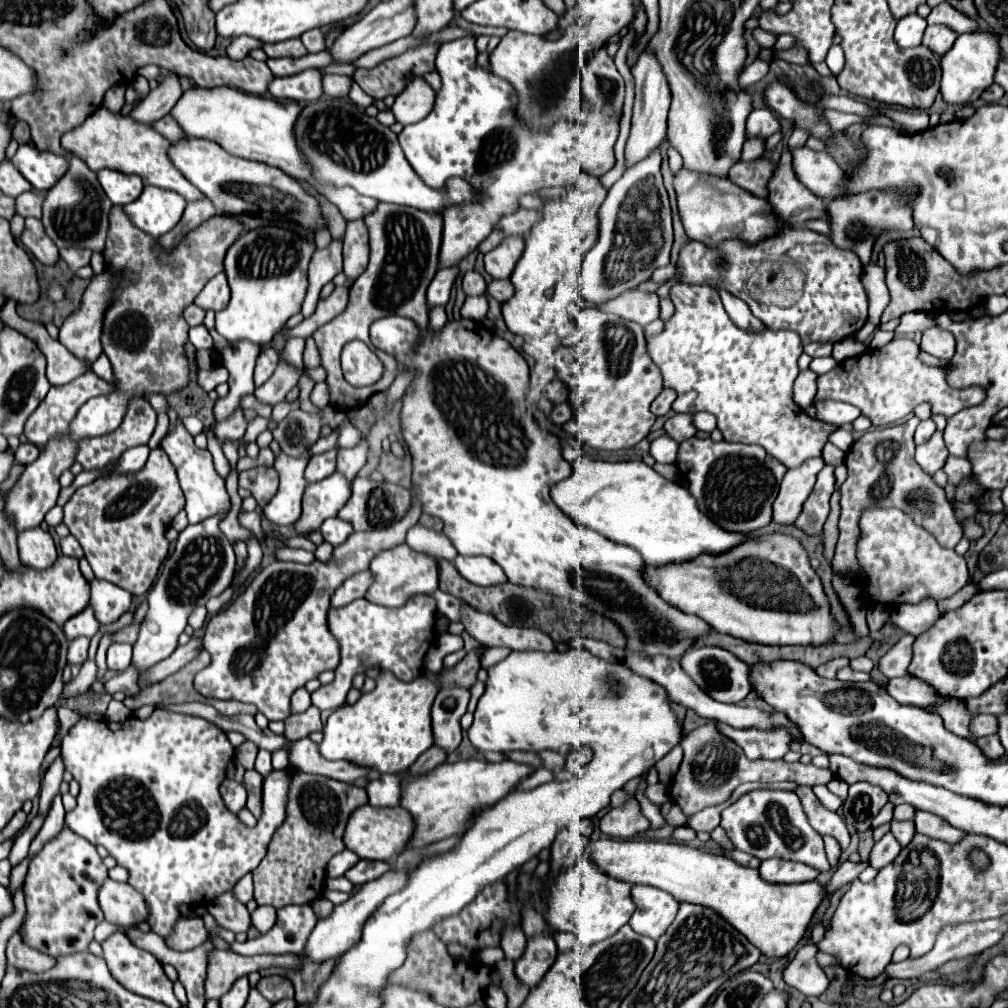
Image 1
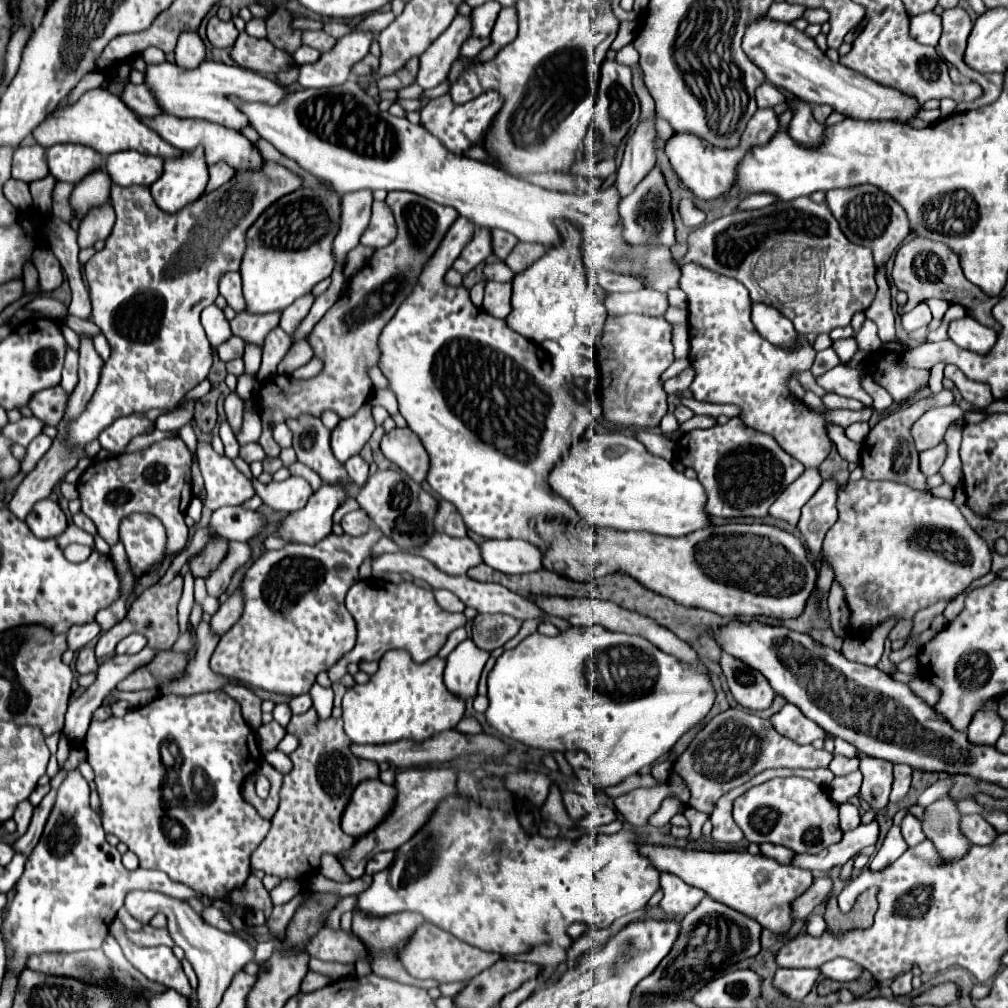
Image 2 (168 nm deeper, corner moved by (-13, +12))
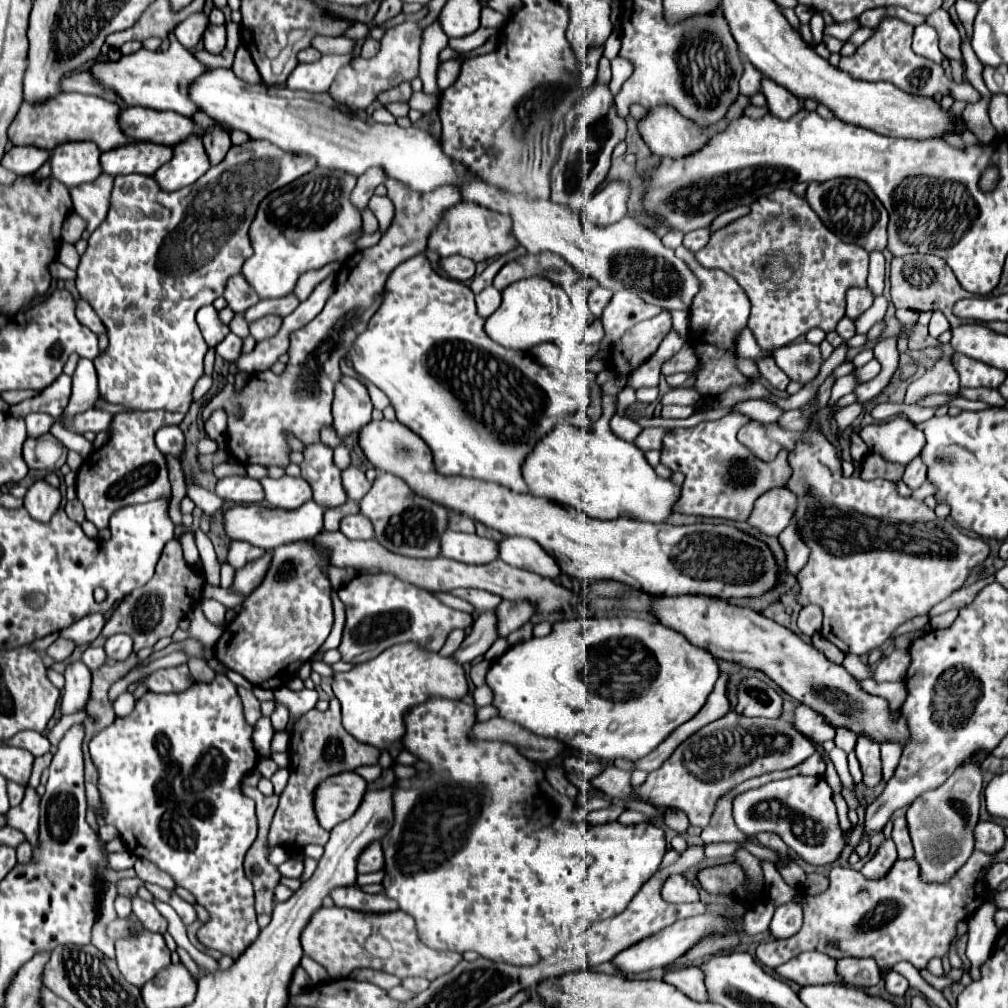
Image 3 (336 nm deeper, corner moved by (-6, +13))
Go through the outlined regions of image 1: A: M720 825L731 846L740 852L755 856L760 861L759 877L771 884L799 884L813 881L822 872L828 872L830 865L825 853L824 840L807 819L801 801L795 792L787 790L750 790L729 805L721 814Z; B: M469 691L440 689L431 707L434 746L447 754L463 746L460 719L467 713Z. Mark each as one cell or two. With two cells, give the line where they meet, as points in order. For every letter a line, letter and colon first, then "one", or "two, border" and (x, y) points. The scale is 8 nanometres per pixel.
A: two, border (760, 861), (769, 857), (783, 857), (811, 865), (819, 873)
B: one

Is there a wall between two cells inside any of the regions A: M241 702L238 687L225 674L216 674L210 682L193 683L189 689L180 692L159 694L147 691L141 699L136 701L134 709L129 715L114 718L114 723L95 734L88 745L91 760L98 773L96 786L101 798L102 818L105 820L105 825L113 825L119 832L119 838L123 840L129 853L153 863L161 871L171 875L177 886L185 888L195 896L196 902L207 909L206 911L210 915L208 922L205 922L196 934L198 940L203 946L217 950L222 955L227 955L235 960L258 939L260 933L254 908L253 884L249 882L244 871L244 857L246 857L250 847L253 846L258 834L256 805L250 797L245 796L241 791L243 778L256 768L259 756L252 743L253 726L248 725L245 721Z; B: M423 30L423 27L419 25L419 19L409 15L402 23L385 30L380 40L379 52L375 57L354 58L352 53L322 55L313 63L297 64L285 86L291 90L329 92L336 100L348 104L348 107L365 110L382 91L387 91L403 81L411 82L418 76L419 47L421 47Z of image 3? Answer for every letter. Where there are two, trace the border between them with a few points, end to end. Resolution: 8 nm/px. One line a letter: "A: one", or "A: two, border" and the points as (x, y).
A: one
B: two, border (354, 58), (339, 70), (328, 89), (329, 91)

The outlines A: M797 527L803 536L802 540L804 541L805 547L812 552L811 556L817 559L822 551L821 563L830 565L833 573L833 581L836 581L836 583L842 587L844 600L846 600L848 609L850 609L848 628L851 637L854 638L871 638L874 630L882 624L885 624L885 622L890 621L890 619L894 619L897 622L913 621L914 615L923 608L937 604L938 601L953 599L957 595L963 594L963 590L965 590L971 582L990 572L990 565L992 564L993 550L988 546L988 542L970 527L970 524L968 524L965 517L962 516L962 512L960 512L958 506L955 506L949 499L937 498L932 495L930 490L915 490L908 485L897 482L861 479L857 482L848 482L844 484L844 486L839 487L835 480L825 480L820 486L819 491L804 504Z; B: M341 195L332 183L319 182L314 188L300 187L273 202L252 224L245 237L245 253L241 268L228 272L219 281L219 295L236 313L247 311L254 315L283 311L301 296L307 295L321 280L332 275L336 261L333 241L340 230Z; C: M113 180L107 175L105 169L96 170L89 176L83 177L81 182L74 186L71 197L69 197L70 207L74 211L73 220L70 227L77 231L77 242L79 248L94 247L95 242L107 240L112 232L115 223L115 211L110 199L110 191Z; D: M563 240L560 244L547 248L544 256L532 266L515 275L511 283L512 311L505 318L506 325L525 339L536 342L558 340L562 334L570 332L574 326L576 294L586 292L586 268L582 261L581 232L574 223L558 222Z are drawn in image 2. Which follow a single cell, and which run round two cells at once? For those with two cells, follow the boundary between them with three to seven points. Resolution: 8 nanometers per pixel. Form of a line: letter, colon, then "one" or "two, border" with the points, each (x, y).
A: two, border (839, 487), (836, 492), (835, 502), (837, 518), (825, 533), (821, 550)
B: two, border (239, 271), (242, 291), (246, 310)
C: two, border (109, 199), (85, 214), (78, 224), (77, 231)
D: one

